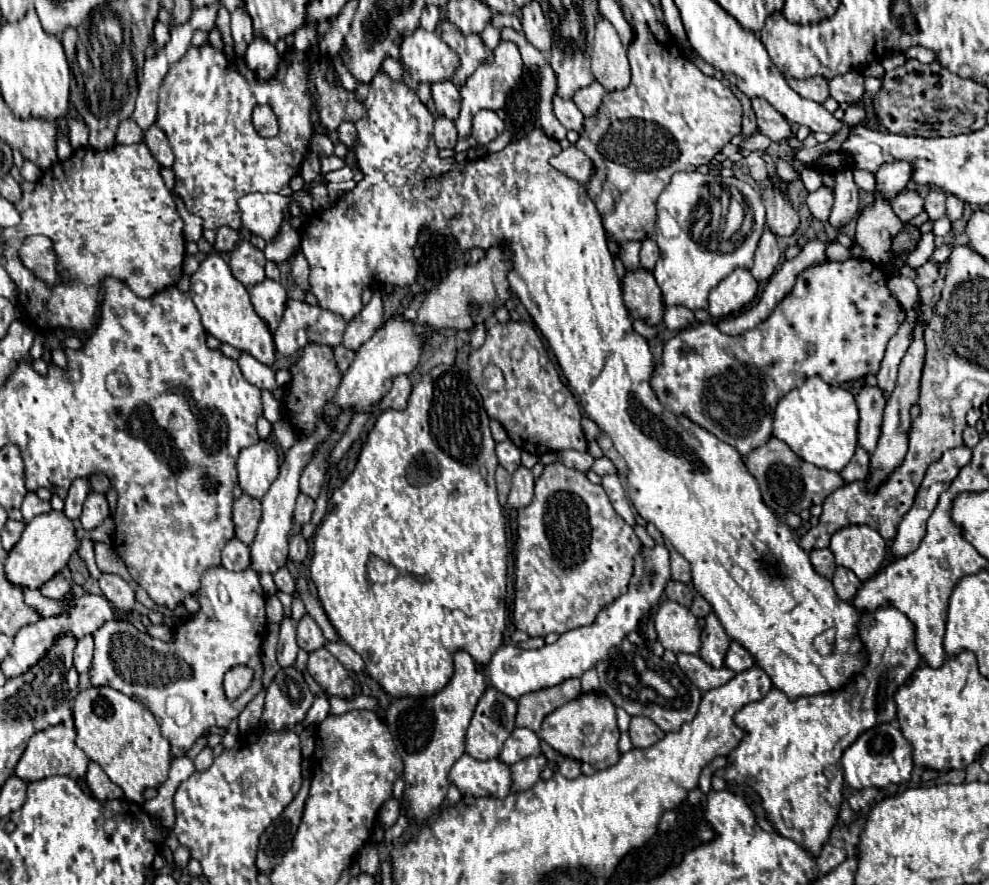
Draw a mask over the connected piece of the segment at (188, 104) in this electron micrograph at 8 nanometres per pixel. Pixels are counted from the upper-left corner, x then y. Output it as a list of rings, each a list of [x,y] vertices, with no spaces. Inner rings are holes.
[[[209,43],[201,47],[189,47],[185,57],[169,69],[159,91],[157,125],[167,133],[173,155],[175,155],[175,163],[173,163],[175,189],[173,191],[181,197],[187,211],[193,215],[199,215],[203,219],[203,227],[213,229],[213,231],[217,231],[223,225],[235,231],[241,229],[241,211],[237,205],[239,197],[247,193],[257,193],[257,191],[279,193],[281,189],[289,187],[291,177],[299,175],[311,137],[317,135],[311,123],[311,109],[319,111],[321,127],[327,133],[337,131],[343,121],[357,123],[361,117],[365,117],[365,103],[359,101],[353,91],[347,91],[341,85],[333,85],[327,79],[325,59],[309,61],[305,51],[291,49],[291,57],[279,63],[277,75],[262,83],[247,81],[235,65],[229,62],[231,61],[226,55]],[[265,104],[273,109],[279,121],[279,133],[271,139],[261,137],[251,123],[251,111],[255,109],[255,106]]]

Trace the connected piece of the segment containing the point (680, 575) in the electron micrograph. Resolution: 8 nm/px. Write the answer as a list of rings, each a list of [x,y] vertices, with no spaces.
[[[667,545],[671,551],[671,577],[673,581],[681,581],[681,583],[689,583],[691,581],[691,567],[687,563],[687,559],[683,559],[671,545]]]

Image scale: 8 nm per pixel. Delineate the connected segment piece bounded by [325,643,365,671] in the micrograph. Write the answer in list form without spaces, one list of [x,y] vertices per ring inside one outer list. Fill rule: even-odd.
[[[327,643],[325,647],[341,661],[341,665],[355,665],[355,671],[365,669],[363,659],[349,645],[345,645],[345,643]]]

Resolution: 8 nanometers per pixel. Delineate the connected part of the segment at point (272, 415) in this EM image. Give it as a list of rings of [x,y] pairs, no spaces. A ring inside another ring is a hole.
[[[261,391],[261,399],[263,399],[263,409],[265,409],[263,417],[271,423],[279,421],[281,419],[281,403],[269,391]]]

